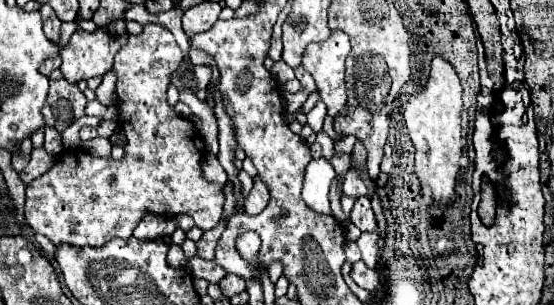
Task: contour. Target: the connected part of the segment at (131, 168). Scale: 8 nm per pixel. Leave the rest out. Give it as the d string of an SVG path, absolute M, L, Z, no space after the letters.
M143 25L141 35L129 35L129 43L115 55L113 73L117 75L117 109L121 113L121 125L127 125L127 145L125 155L119 160L93 157L87 151L71 149L65 151L59 159L53 163L49 173L37 177L33 183L25 189L25 221L35 233L41 233L49 237L55 245L69 243L75 247L101 247L111 237L129 239L137 223L147 215L179 215L185 213L193 217L195 225L203 231L209 231L219 225L225 193L223 185L209 183L203 177L201 161L205 155L205 145L195 129L195 125L189 119L179 117L167 103L167 87L171 83L171 73L179 67L183 61L183 53L179 45L175 43L175 37L171 31L167 31L161 25Z

